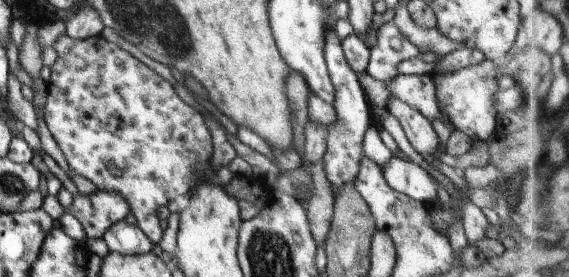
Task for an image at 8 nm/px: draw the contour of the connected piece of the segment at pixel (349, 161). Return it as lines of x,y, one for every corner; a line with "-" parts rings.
332,30
325,36
324,56
334,85
333,105
338,114
338,120
326,128
326,152
322,158
322,168
324,168
324,176
328,178
328,184
332,186
332,192
336,194
344,184
353,182
358,176
359,164
364,156
363,138
372,121
372,114
366,95
362,92
362,86
358,82
358,75
348,66
341,41

